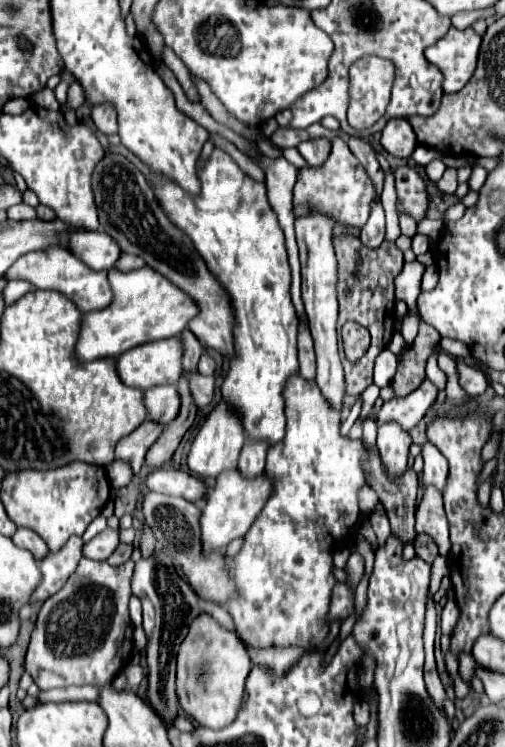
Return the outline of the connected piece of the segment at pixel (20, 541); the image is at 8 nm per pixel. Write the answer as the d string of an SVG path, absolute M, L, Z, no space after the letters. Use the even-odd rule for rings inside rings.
M17 528L17 532L13 534L13 538L11 538L19 548L25 548L25 550L29 550L37 560L41 558L41 556L45 556L47 554L47 544L33 532L33 530L29 530L29 528Z

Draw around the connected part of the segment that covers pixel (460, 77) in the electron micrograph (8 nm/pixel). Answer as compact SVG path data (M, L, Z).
M451 26L441 40L425 50L425 58L443 74L443 92L457 92L467 84L477 64L479 44L481 36L473 28L457 30Z

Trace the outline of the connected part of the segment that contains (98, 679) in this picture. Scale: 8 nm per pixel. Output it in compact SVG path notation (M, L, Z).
M81 558L77 570L59 592L47 598L37 616L25 656L25 670L41 690L81 684L109 684L127 666L133 630L127 610L133 562L109 566Z

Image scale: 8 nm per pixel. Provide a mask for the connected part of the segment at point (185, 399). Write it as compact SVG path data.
M181 376L181 380L177 382L177 388L179 388L179 394L181 394L181 410L179 410L179 416L173 422L169 422L169 426L159 436L159 440L149 448L145 464L151 470L161 468L163 464L167 464L171 460L171 456L177 450L183 434L191 428L191 424L197 416L197 404L193 402L193 396L191 396L191 390L189 390L189 378Z

